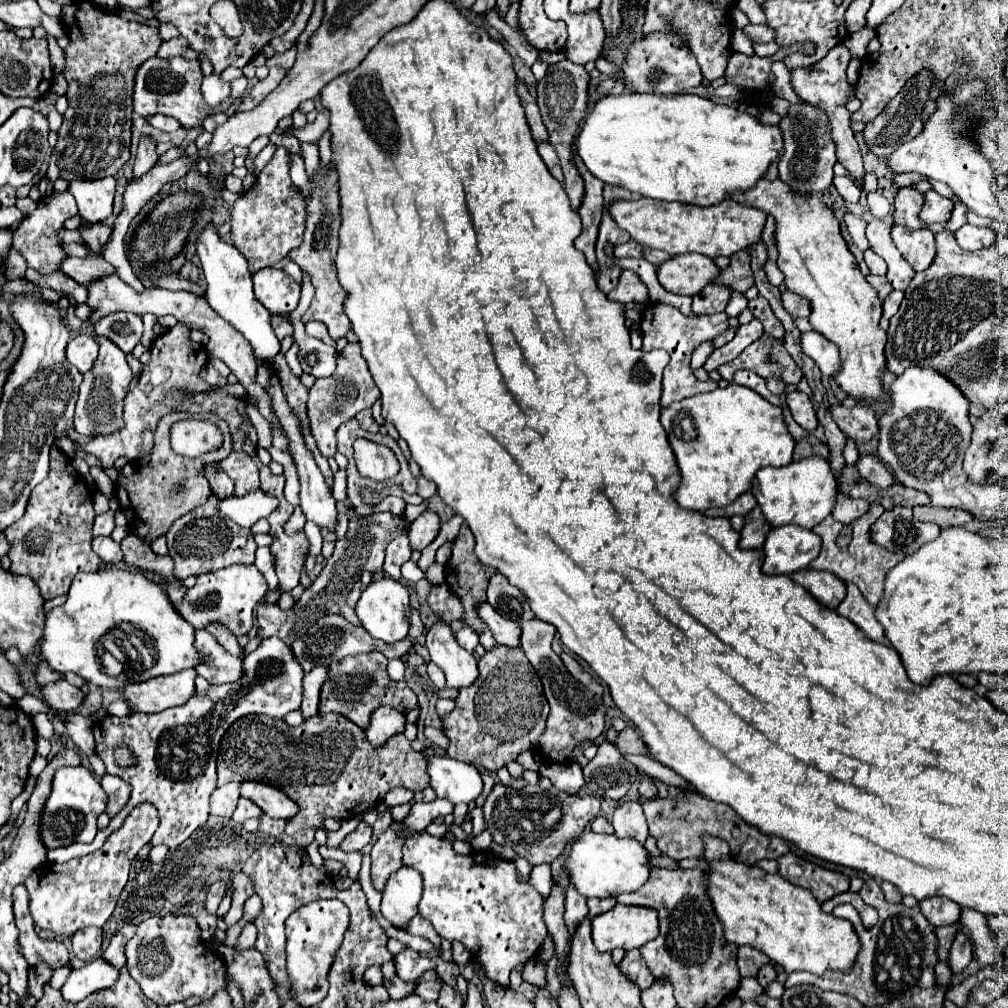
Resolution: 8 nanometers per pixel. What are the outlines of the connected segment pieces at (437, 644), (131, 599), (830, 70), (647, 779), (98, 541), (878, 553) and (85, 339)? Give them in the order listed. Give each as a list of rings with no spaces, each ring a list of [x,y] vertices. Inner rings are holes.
[[[437,620],[437,624],[429,630],[427,650],[431,662],[435,662],[445,672],[447,688],[461,690],[477,680],[477,660],[453,640],[453,632],[443,620]]]
[[[101,568],[97,572],[75,576],[67,594],[67,602],[45,614],[45,630],[41,638],[39,660],[45,662],[53,672],[75,672],[87,682],[97,684],[99,688],[121,690],[127,684],[123,676],[113,678],[107,676],[103,670],[101,638],[107,634],[107,630],[123,622],[137,626],[155,642],[157,662],[151,668],[153,676],[167,676],[185,668],[197,668],[203,662],[201,654],[193,646],[193,626],[181,620],[181,616],[177,616],[177,610],[173,608],[171,600],[167,600],[167,596],[161,592],[161,588],[139,572],[127,572],[119,568]]]
[[[841,44],[841,46],[833,48],[833,50],[829,50],[829,54],[821,62],[817,62],[813,68],[807,68],[807,70],[797,68],[797,70],[793,70],[791,72],[791,84],[793,84],[795,94],[801,100],[805,100],[807,104],[813,104],[813,106],[821,108],[827,114],[829,126],[831,126],[831,138],[837,144],[837,162],[841,162],[849,170],[849,178],[853,178],[855,186],[861,186],[861,182],[865,178],[865,170],[863,170],[859,146],[855,142],[855,136],[853,136],[851,128],[849,128],[849,124],[851,124],[851,112],[845,108],[847,100],[851,96],[855,96],[855,87],[849,86],[847,74],[845,74],[845,70],[849,66],[849,60],[851,60],[849,50]]]
[[[643,776],[643,778],[641,778],[639,794],[641,794],[643,798],[647,798],[647,800],[651,800],[651,798],[655,798],[655,796],[657,796],[657,788],[655,788],[655,784],[653,784],[653,778],[651,778],[651,776]]]
[[[97,536],[93,540],[93,550],[97,552],[97,556],[105,562],[105,564],[117,564],[123,560],[121,548],[117,542],[113,542],[109,536]]]
[[[871,504],[871,508],[869,508],[867,514],[863,514],[863,516],[857,518],[855,522],[851,522],[853,540],[851,540],[849,548],[845,548],[845,550],[839,550],[837,544],[835,544],[835,538],[839,536],[839,530],[843,528],[843,524],[837,522],[837,520],[833,520],[833,516],[827,516],[821,524],[817,524],[817,526],[813,528],[813,532],[821,536],[823,544],[821,544],[819,556],[809,564],[809,568],[813,568],[813,570],[829,570],[829,572],[837,574],[843,582],[853,582],[853,584],[857,584],[859,590],[863,592],[865,600],[867,600],[871,606],[877,606],[879,600],[881,600],[883,582],[885,582],[885,572],[887,572],[889,568],[893,568],[893,564],[897,564],[897,562],[901,562],[901,560],[905,558],[905,554],[889,552],[889,550],[877,546],[877,544],[871,540],[869,528],[871,528],[871,524],[873,524],[879,516],[881,516],[881,506]]]
[[[81,332],[67,344],[67,360],[77,366],[79,372],[87,372],[93,366],[97,352],[99,344],[91,332]]]

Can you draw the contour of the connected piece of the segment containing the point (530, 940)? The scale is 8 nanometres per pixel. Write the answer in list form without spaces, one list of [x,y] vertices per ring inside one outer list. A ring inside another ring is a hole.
[[[425,830],[403,844],[403,864],[421,872],[423,898],[419,914],[449,942],[461,942],[481,964],[485,976],[509,986],[509,972],[533,958],[547,936],[543,898],[529,882],[519,882],[515,866],[487,852],[461,856],[447,838],[429,836]]]

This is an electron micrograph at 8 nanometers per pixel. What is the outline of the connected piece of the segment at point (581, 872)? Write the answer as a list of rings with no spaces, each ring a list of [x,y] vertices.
[[[583,832],[565,856],[565,870],[575,890],[585,898],[607,898],[623,892],[633,892],[649,878],[649,852],[635,840],[617,840],[617,836],[601,836],[595,832]]]

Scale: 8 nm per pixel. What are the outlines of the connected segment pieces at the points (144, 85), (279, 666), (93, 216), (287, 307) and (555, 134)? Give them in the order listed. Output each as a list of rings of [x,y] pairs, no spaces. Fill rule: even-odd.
[[[181,56],[159,60],[151,58],[147,60],[135,76],[135,92],[133,92],[133,106],[135,112],[143,118],[149,118],[153,114],[165,114],[173,116],[181,122],[183,128],[201,128],[201,122],[217,112],[217,108],[211,108],[201,98],[201,68],[197,60],[183,60]]]
[[[265,638],[255,652],[245,656],[245,676],[237,684],[209,686],[205,694],[195,694],[181,706],[163,710],[159,714],[129,714],[129,716],[105,716],[95,722],[95,754],[105,762],[107,774],[123,778],[131,784],[129,802],[112,818],[103,830],[97,832],[90,844],[74,842],[71,846],[59,846],[47,852],[47,860],[61,864],[71,858],[81,858],[101,848],[109,835],[119,829],[128,814],[139,804],[149,802],[159,812],[159,828],[153,836],[153,844],[167,844],[171,850],[185,842],[209,816],[209,796],[217,786],[217,754],[219,744],[227,728],[243,716],[267,714],[271,718],[283,718],[301,704],[301,680],[303,672],[289,646],[279,638]],[[117,744],[129,744],[137,756],[137,766],[117,768],[113,762],[113,748]]]
[[[107,176],[101,180],[73,180],[69,192],[75,196],[79,214],[87,222],[103,222],[113,212],[115,178]]]
[[[261,268],[253,274],[255,298],[271,314],[289,314],[297,308],[301,286],[279,268]]]
[[[563,60],[555,66],[549,66],[547,76],[537,82],[537,104],[541,108],[541,116],[543,116],[543,124],[549,130],[549,142],[555,148],[559,160],[561,160],[561,168],[565,174],[565,192],[571,200],[571,208],[577,210],[581,206],[583,194],[585,194],[585,184],[583,178],[575,166],[573,160],[573,138],[579,130],[579,124],[585,120],[587,112],[589,112],[589,96],[587,96],[587,88],[589,88],[589,74],[585,72],[583,66],[577,66],[569,60]]]

